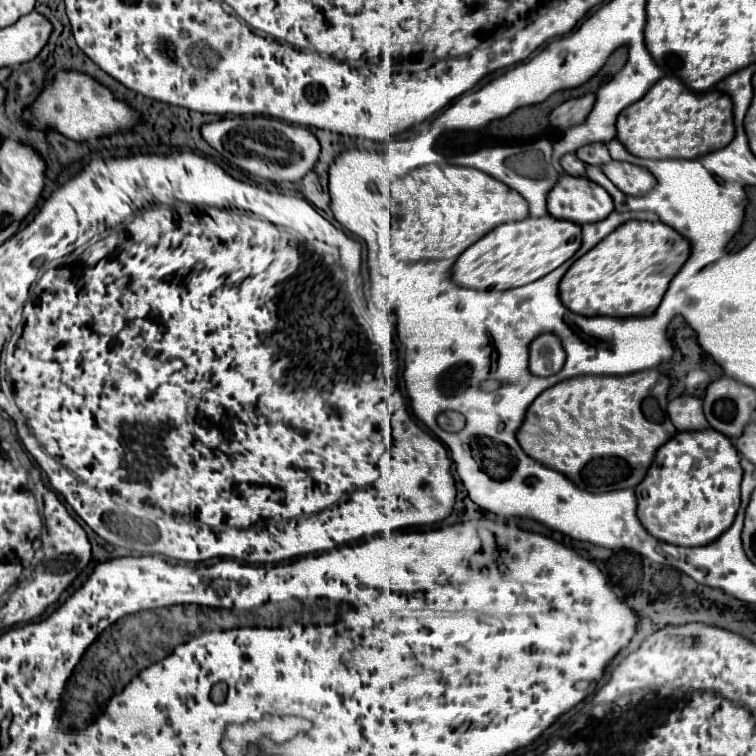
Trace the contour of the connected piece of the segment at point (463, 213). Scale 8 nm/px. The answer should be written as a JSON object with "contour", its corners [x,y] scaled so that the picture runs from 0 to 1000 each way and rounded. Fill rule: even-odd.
{"contour":[[[560,218],[546,224],[544,229],[538,229],[536,234],[525,237],[517,242],[517,284],[522,284],[520,292],[520,332],[522,340],[530,345],[570,345],[570,343],[602,343],[604,337],[610,337],[620,324],[626,324],[631,316],[636,316],[642,308],[647,308],[649,303],[655,303],[663,295],[673,295],[673,292],[689,292],[692,287],[700,284],[700,274],[694,269],[694,263],[689,263],[689,258],[684,258],[684,253],[679,253],[676,247],[668,247],[668,242],[652,237],[649,231],[642,231],[639,226],[631,226],[626,221],[610,221],[610,218]]]}

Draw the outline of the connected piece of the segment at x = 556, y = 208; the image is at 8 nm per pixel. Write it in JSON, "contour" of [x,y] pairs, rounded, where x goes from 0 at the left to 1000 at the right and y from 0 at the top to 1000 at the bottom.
{"contour":[[[742,231],[734,242],[734,247],[724,255],[724,279],[726,284],[737,290],[753,290],[758,295],[787,295],[800,290],[811,279],[811,263],[808,258],[790,242],[784,242],[776,234],[758,234],[758,231]]]}

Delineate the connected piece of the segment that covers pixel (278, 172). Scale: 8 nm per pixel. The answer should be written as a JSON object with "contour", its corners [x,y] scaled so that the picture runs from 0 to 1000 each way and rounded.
{"contour":[[[300,155],[269,165],[266,179],[308,218],[366,242],[396,239],[417,221],[425,205],[425,189],[409,171],[361,155]]]}

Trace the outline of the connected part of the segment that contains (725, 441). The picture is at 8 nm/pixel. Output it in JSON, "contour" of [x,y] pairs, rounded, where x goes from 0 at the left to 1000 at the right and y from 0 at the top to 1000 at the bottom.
{"contour":[[[927,567],[927,570],[901,570],[893,573],[866,602],[864,615],[858,618],[853,634],[840,644],[843,652],[843,681],[851,697],[869,713],[882,716],[888,721],[906,721],[906,724],[925,724],[938,721],[954,705],[959,705],[978,673],[978,642],[983,634],[983,620],[978,612],[978,599],[970,591],[962,575],[951,570]]]}

